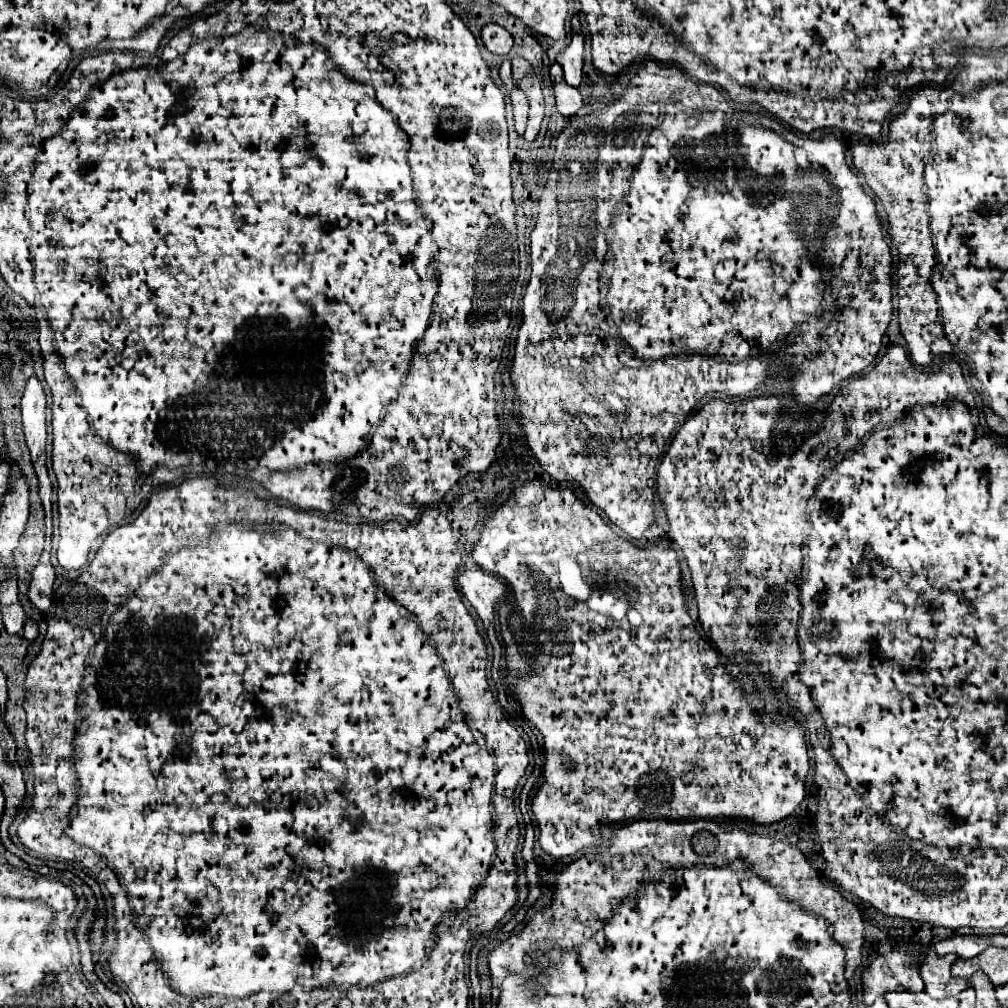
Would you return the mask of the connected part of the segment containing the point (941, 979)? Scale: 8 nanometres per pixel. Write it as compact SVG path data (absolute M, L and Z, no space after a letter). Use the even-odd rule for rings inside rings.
M929 948L925 958L919 962L919 976L925 982L925 992L933 998L947 998L947 996L957 996L967 988L967 980L953 978L949 968L957 960L955 954L949 956L939 956L935 954L933 948Z

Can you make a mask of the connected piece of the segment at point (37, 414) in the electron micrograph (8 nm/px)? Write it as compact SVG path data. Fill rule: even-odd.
M31 376L27 386L25 386L25 394L21 398L21 414L23 414L23 432L25 432L25 440L27 446L31 450L31 462L33 468L39 476L39 496L45 508L45 526L47 526L47 540L51 542L51 518L53 518L53 510L51 510L51 492L53 492L53 484L49 480L47 474L47 466L45 466L45 440L47 440L47 426L45 426L45 410L47 410L47 396L43 390L43 384L39 382L37 376Z

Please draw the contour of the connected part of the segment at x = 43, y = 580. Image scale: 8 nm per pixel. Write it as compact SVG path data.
M43 554L35 572L33 572L33 580L29 586L29 600L41 610L49 610L51 608L51 594L53 594L53 582L55 582L55 568L49 560L49 554Z

